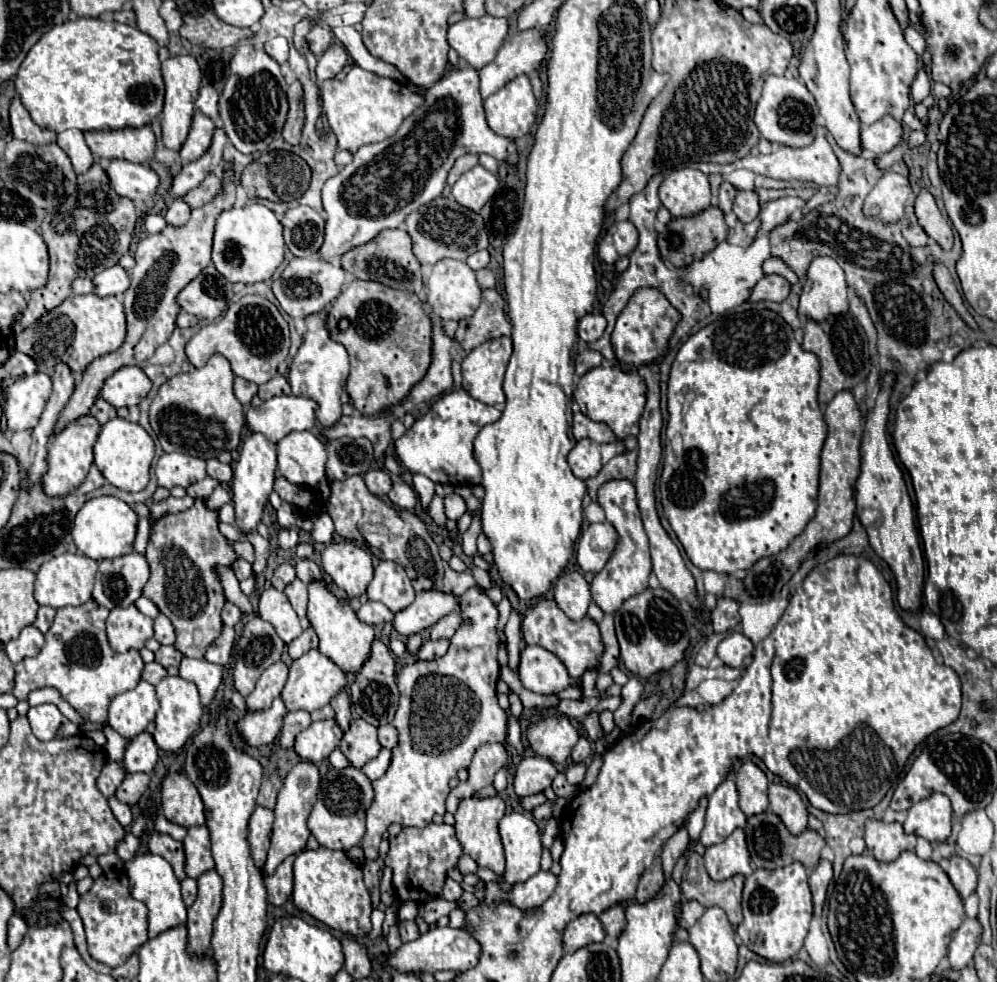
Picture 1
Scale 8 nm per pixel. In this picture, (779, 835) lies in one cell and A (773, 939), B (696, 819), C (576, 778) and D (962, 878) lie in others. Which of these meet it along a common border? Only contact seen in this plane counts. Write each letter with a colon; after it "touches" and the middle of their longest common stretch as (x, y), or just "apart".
A: touches (784, 865)
B: apart
C: apart
D: apart

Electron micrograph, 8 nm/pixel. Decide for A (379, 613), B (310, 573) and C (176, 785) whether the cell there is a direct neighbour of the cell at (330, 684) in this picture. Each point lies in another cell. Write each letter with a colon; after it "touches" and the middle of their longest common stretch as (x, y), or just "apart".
A: apart
B: apart
C: apart

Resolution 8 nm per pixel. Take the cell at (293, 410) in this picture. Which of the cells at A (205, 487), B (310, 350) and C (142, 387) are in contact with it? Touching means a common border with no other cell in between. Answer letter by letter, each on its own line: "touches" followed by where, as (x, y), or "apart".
A: apart
B: touches (309, 399)
C: apart

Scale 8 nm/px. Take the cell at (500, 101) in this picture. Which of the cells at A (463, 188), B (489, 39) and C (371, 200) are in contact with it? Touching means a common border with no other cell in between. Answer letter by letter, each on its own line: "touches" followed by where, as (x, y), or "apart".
A: apart
B: apart
C: touches (492, 129)

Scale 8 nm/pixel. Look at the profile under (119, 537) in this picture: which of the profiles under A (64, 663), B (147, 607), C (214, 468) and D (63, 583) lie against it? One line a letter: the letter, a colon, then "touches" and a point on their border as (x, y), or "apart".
A: apart
B: apart
C: apart
D: touches (87, 556)

